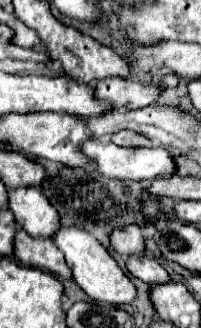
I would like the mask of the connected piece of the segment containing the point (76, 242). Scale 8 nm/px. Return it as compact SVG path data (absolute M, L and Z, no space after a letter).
M61 226L55 236L51 236L57 248L63 252L67 266L71 268L73 282L95 302L107 302L107 304L129 304L135 300L137 290L133 282L127 278L127 274L117 266L113 256L93 238L89 232L83 232L81 228L71 228L71 226Z

